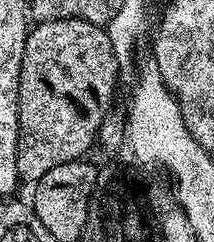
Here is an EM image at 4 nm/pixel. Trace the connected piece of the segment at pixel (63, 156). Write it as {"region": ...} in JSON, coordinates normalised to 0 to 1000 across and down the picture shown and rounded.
{"region":[[[252,83],[248,91],[210,91],[178,107],[150,112],[126,136],[126,169],[117,174],[117,207],[107,211],[107,252],[98,256],[98,289],[117,289],[117,306],[136,298],[154,322],[182,331],[182,364],[201,347],[210,380],[201,380],[201,413],[173,413],[164,430],[117,430],[89,421],[89,616],[79,620],[79,702],[89,707],[93,748],[178,752],[210,719],[229,719],[229,702],[248,702],[248,686],[285,686],[304,669],[341,669],[346,661],[402,649],[407,624],[421,620],[425,595],[449,591],[463,529],[486,496],[505,492],[519,446],[519,409],[537,397],[537,343],[556,331],[556,277],[565,252],[542,231],[519,161],[500,136],[495,112],[439,99],[435,91],[397,91],[393,83]]]}

